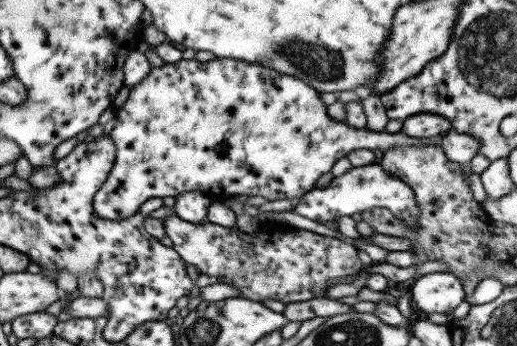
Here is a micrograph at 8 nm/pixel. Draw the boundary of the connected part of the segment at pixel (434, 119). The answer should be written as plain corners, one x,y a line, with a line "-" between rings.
419,113
407,117
400,132
410,137
427,139
446,135
451,129
449,119
438,114

